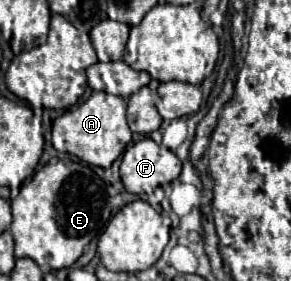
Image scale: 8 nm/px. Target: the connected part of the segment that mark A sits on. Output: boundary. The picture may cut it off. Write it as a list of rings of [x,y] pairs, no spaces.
[[[95,91],[87,101],[67,109],[61,117],[53,121],[53,147],[57,151],[75,155],[89,165],[97,165],[103,169],[111,167],[111,163],[119,155],[123,155],[125,147],[131,143],[131,129],[125,119],[125,109],[125,99],[115,95],[111,95],[109,99],[107,93]]]

